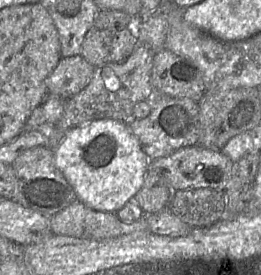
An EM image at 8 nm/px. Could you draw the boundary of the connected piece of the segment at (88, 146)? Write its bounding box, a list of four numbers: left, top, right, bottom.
[54,119,150,213]

